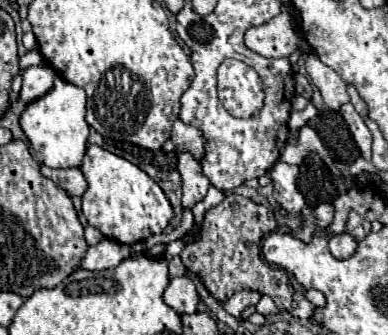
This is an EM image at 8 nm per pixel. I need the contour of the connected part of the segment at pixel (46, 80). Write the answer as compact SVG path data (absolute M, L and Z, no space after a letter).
M31 66L23 72L23 88L21 88L21 102L31 104L37 98L45 96L53 88L55 72L49 66Z

